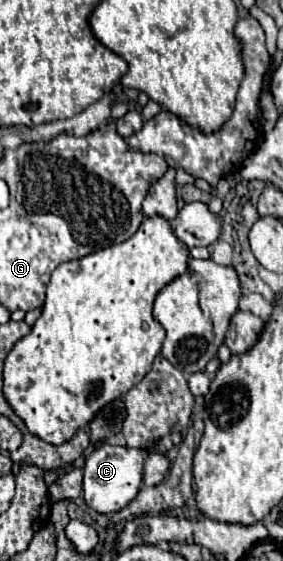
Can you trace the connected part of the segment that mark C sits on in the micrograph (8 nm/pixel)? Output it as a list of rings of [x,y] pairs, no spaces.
[[[103,443],[97,447],[85,461],[85,477],[83,477],[83,497],[85,503],[97,513],[117,513],[135,499],[143,481],[143,461],[145,455],[141,449],[117,447]]]

